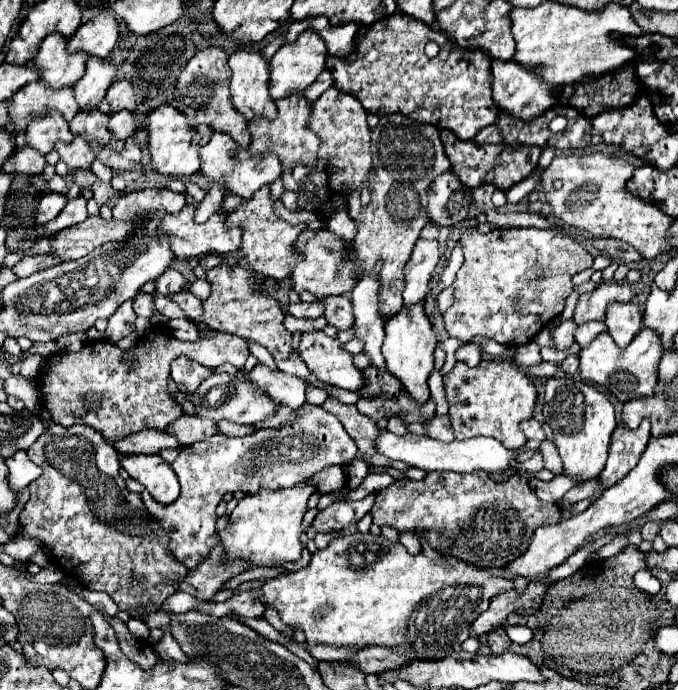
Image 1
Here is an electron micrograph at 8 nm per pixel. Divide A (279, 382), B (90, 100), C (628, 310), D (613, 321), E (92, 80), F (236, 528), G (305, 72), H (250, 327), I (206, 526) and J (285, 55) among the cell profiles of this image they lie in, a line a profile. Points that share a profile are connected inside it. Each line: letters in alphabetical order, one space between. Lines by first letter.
A
B E
C D
F
G J
H
I

